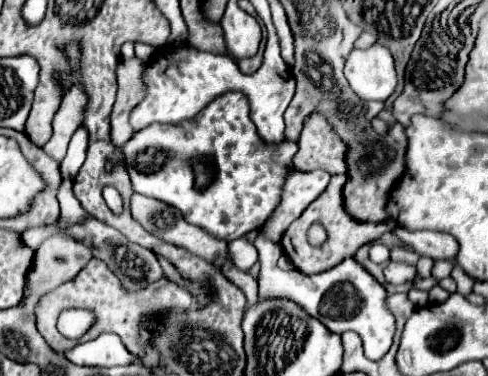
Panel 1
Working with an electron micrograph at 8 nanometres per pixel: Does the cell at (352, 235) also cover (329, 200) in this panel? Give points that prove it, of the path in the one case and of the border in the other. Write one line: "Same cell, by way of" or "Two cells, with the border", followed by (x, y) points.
Same cell, by way of (344, 218)

